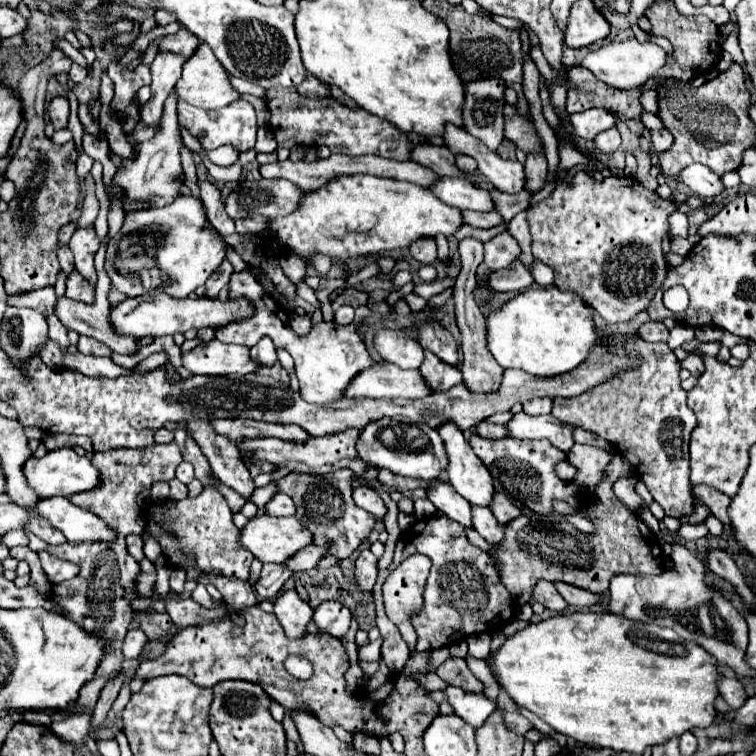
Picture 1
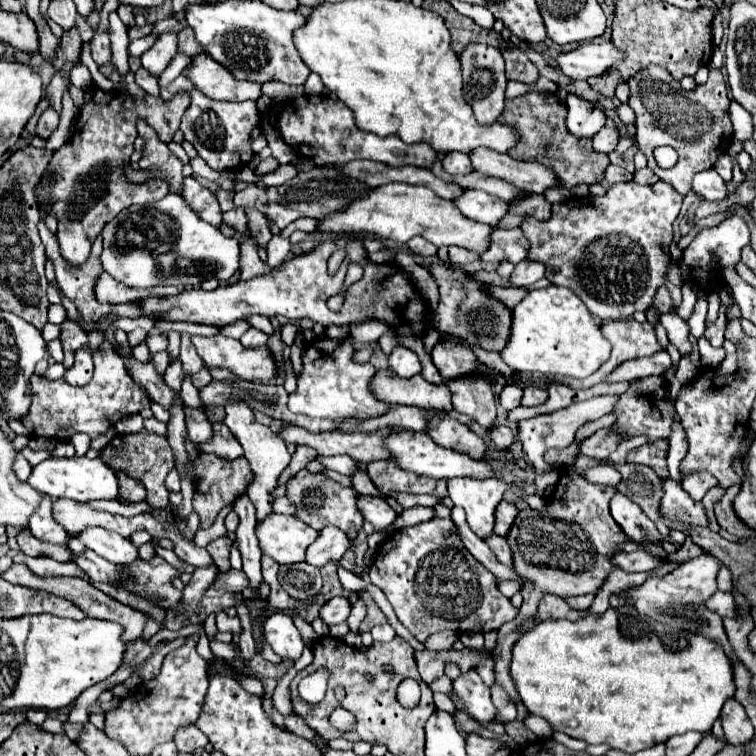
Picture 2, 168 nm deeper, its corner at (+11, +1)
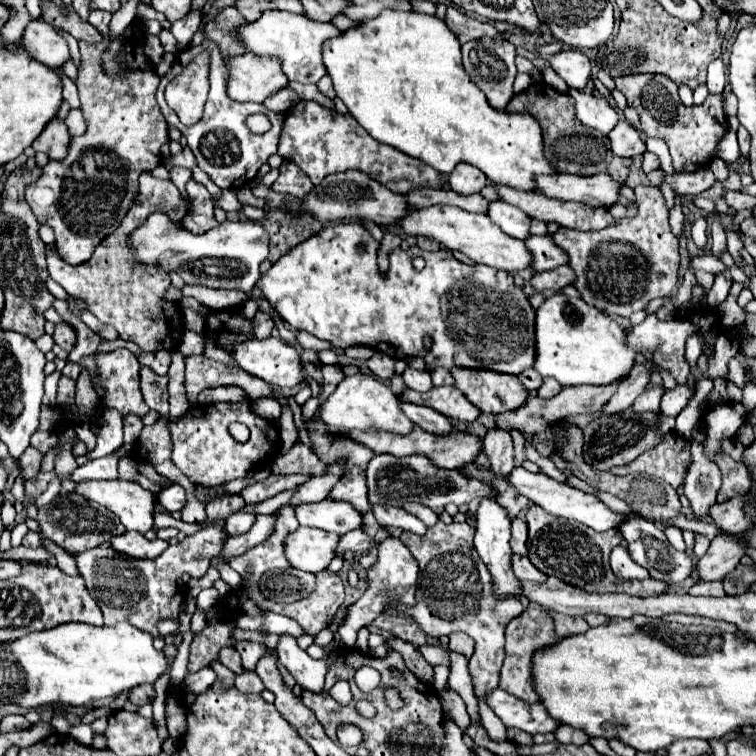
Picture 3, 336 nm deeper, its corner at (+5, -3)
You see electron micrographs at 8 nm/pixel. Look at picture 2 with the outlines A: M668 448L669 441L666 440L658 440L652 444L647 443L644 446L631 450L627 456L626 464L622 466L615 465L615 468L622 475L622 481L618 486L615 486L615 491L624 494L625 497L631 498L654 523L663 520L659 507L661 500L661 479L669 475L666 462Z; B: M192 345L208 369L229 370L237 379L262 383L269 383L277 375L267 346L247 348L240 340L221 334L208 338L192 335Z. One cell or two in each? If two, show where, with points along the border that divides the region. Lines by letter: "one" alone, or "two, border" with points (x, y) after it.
A: two, border (627, 463), (644, 463), (661, 478)
B: one

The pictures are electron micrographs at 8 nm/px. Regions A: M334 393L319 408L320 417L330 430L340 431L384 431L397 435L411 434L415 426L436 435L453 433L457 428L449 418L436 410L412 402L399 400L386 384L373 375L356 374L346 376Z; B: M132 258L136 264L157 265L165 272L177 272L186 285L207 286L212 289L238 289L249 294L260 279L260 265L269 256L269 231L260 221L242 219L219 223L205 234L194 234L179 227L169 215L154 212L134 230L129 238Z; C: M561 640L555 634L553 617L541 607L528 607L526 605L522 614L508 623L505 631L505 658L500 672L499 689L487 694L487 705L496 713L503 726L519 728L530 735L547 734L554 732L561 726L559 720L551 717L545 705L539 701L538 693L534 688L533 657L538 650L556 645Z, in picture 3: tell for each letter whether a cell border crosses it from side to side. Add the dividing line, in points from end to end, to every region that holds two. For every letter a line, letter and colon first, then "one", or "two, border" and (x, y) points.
A: two, border (399, 400), (399, 408), (415, 425)
B: one
C: two, border (499, 689), (504, 689), (523, 701), (538, 701)

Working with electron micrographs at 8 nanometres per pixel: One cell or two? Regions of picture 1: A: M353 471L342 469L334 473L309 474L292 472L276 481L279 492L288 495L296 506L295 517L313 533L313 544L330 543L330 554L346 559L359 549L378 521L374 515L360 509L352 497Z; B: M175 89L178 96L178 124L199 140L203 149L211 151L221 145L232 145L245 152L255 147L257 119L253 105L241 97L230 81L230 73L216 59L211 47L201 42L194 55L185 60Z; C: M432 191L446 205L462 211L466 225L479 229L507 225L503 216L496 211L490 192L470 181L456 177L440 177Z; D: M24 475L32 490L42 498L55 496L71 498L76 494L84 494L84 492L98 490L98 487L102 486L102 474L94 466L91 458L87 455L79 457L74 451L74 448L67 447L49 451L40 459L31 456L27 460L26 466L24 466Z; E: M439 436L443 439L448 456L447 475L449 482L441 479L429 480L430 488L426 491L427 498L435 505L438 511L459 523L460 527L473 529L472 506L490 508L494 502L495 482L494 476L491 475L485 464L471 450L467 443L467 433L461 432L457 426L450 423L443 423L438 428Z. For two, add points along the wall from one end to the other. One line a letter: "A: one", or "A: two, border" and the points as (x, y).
A: one
B: two, border (239, 99), (214, 109), (204, 109), (186, 101), (179, 101)
C: two, border (495, 210), (482, 212), (465, 209), (462, 212)
D: one
E: two, border (448, 483), (459, 495), (471, 506)

